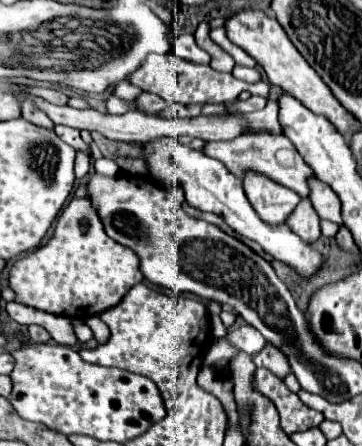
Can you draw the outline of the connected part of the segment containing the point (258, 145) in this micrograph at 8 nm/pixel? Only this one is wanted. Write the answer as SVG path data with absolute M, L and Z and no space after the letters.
M244 130L244 134L240 134L240 138L236 138L236 140L206 142L204 148L202 148L202 152L208 152L212 158L220 160L240 180L244 180L244 176L248 172L256 172L256 174L264 174L266 178L272 178L274 182L280 182L282 186L298 192L300 196L308 196L306 178L312 176L314 172L302 160L302 156L294 148L294 144L288 138L284 138L284 134L272 134L268 130L260 130L260 132Z

